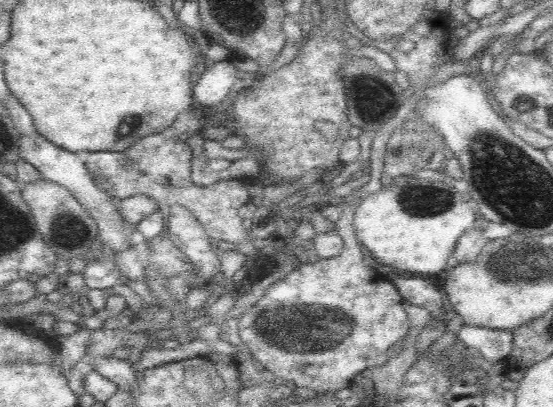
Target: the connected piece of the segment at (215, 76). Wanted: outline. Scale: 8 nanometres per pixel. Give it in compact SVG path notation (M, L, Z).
M217 62L213 68L207 68L198 78L192 95L202 106L217 106L230 94L239 70L231 62Z

